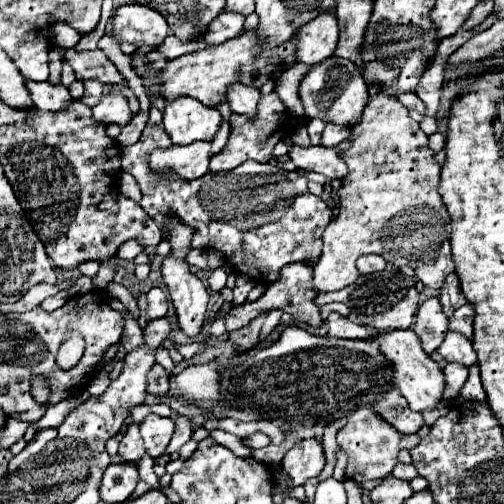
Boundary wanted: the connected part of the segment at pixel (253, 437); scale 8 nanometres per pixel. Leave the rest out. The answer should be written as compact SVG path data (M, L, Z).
M254 432L254 434L250 434L250 436L246 436L246 438L242 438L241 440L243 444L250 446L250 448L266 448L270 444L268 436L262 434L262 432Z

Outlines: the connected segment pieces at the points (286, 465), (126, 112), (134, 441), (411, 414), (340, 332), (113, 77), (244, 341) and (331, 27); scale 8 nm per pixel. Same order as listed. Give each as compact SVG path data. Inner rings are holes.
M306 438L294 444L284 460L282 470L292 478L294 486L304 484L308 478L314 478L324 468L324 450L318 438Z
M102 94L100 102L96 106L92 106L90 110L92 110L92 118L96 118L102 124L116 122L116 124L124 126L132 118L128 100L124 96L114 96L114 94Z
M130 424L124 438L120 440L120 450L118 454L126 460L126 462L140 462L140 458L144 456L144 442L138 434L138 428L136 424Z
M394 388L374 404L374 410L402 434L414 434L424 426L422 414L408 408L406 398Z
M332 312L328 316L328 326L330 326L328 336L332 336L332 338L370 338L368 328L350 322L346 316L342 316L338 312Z
M66 48L66 64L74 70L76 78L86 82L86 80L100 80L100 82L120 82L126 84L122 74L116 70L116 66L108 60L108 56L96 48L96 50L76 50L76 48Z
M266 312L264 314L258 314L256 320L252 320L248 326L236 330L236 332L230 332L230 340L236 344L236 352L242 352L242 350L248 350L252 346L256 346L258 342L258 336L260 336L260 328L266 320Z
M324 12L298 30L298 62L314 66L332 56L338 42L338 22L334 12Z

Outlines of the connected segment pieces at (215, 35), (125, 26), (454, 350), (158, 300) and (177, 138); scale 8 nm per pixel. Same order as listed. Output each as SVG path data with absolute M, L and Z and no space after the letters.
M222 12L204 32L204 42L206 44L220 44L224 40L234 38L244 30L244 16L242 14L232 14L232 12Z
M122 4L110 18L110 36L116 42L128 42L138 48L156 48L168 36L168 24L162 14L144 4Z
M456 332L446 334L446 338L440 344L440 348L436 350L436 354L440 358L444 358L446 362L456 362L456 364L462 364L466 368L476 364L476 352L472 348L472 342Z
M152 288L148 292L148 318L160 318L168 314L168 300L160 288Z
M164 98L166 106L164 106L164 128L166 134L172 138L174 144L190 144L194 140L212 140L216 130L220 128L222 116L216 108L204 106L202 102L196 102L194 98L174 98L172 102L168 102Z

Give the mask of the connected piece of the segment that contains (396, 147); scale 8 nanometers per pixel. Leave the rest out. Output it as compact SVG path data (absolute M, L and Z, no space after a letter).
M378 94L366 104L360 122L350 126L348 142L350 146L340 154L348 166L348 178L342 178L342 186L338 190L338 216L322 235L322 255L313 268L314 290L332 292L356 282L356 260L364 254L380 254L386 262L398 268L410 266L424 286L436 290L442 288L446 274L454 272L454 262L450 256L450 216L442 196L438 194L440 164L432 158L434 152L428 148L428 136L420 130L418 122L410 118L404 104L392 96Z

